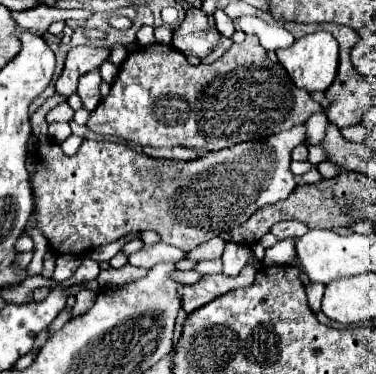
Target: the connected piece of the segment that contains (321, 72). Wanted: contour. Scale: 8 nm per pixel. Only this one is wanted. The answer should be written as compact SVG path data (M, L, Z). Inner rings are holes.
M330 32L306 34L302 38L298 38L290 48L276 50L276 56L278 56L280 64L286 68L286 72L290 74L292 82L298 88L304 88L308 92L314 92L314 90L324 92L330 86L330 82L334 80L336 70L338 70L338 42Z

